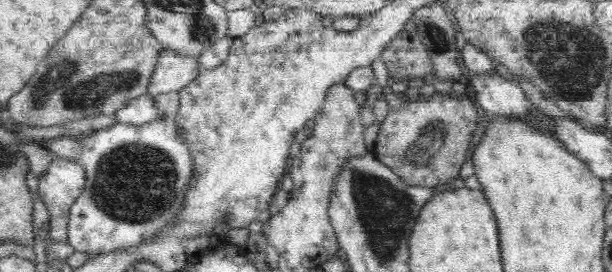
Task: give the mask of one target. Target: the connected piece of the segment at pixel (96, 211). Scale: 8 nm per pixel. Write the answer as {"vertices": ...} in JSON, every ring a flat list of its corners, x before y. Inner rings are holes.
{"vertices":[[162,115,158,120,142,126,116,123,114,126,83,137,82,142,83,151,78,161,86,171,86,188,79,198,71,205,70,219,68,222,68,242,75,251,81,253,103,252,104,254,109,254,109,252,115,252,115,250,135,250,135,248,141,246,141,244,149,244,149,241,154,241,159,233,162,233,174,223,178,212,184,205,187,190,189,190,189,186,191,186,194,166,193,157,191,157,191,153,189,153,189,148,185,145,185,141,183,141,181,135,177,133,177,125,175,125,175,120,173,120,173,118,169,119]]}

